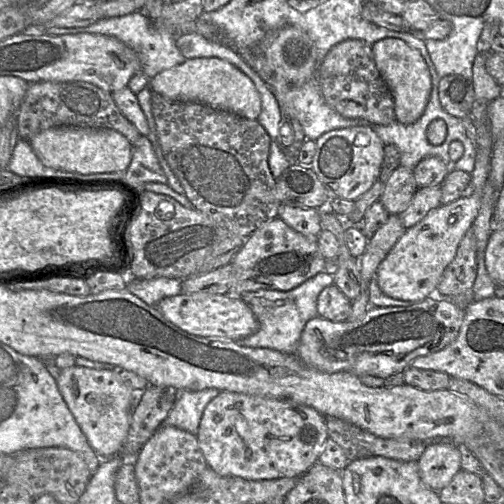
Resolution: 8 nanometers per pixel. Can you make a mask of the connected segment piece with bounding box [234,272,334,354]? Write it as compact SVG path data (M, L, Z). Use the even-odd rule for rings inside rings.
M320 272L289 291L257 290L234 295L251 308L259 323L259 329L256 333L238 342L246 347L269 348L288 354L296 353L306 323L318 316L317 298L320 292L333 283L333 275Z

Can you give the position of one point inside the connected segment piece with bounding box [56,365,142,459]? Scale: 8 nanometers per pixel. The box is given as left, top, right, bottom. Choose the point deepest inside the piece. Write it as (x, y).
(101, 405)

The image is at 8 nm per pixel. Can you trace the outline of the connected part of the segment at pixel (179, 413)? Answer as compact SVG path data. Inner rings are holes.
M207 388L200 391L180 391L163 424L174 426L197 435L206 405L220 392L215 388Z

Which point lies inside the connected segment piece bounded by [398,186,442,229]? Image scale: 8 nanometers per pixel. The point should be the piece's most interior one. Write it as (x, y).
(426, 198)

